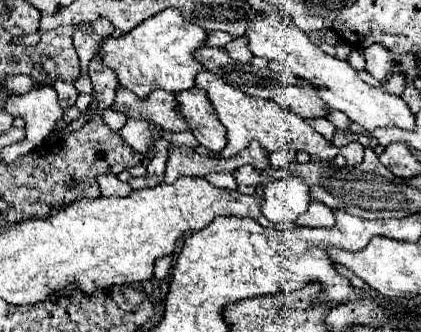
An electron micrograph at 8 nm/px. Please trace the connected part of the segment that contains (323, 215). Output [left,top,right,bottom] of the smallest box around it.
[305,201,335,225]

